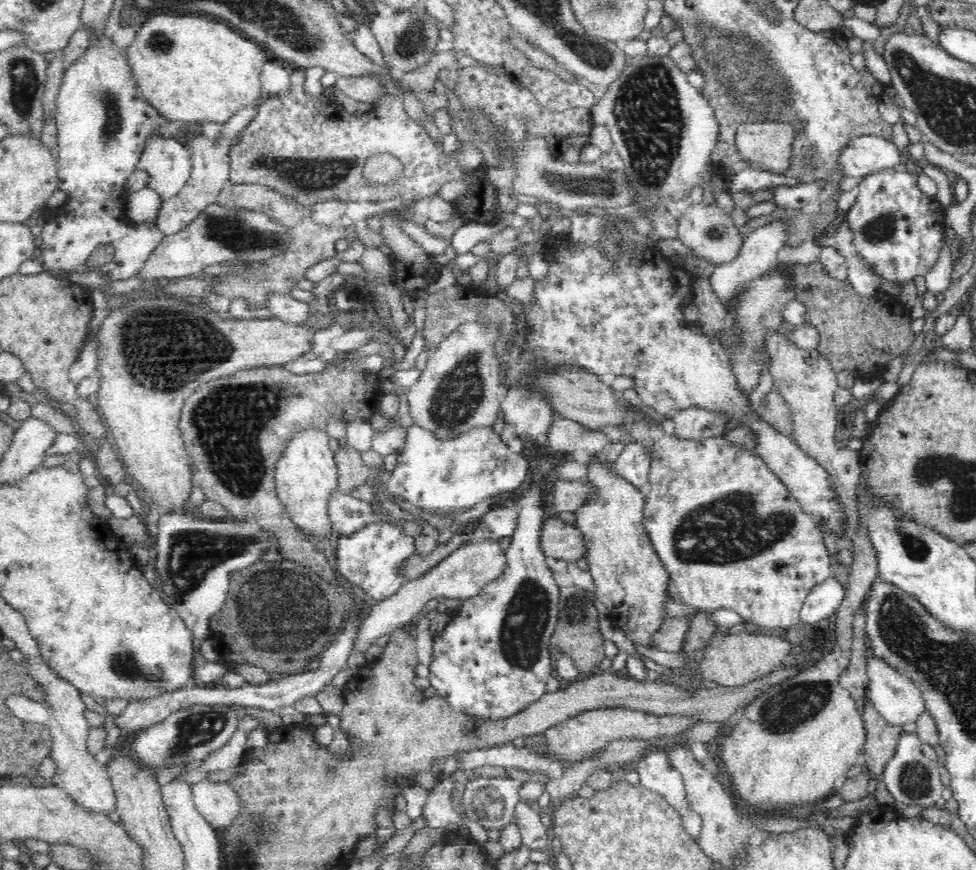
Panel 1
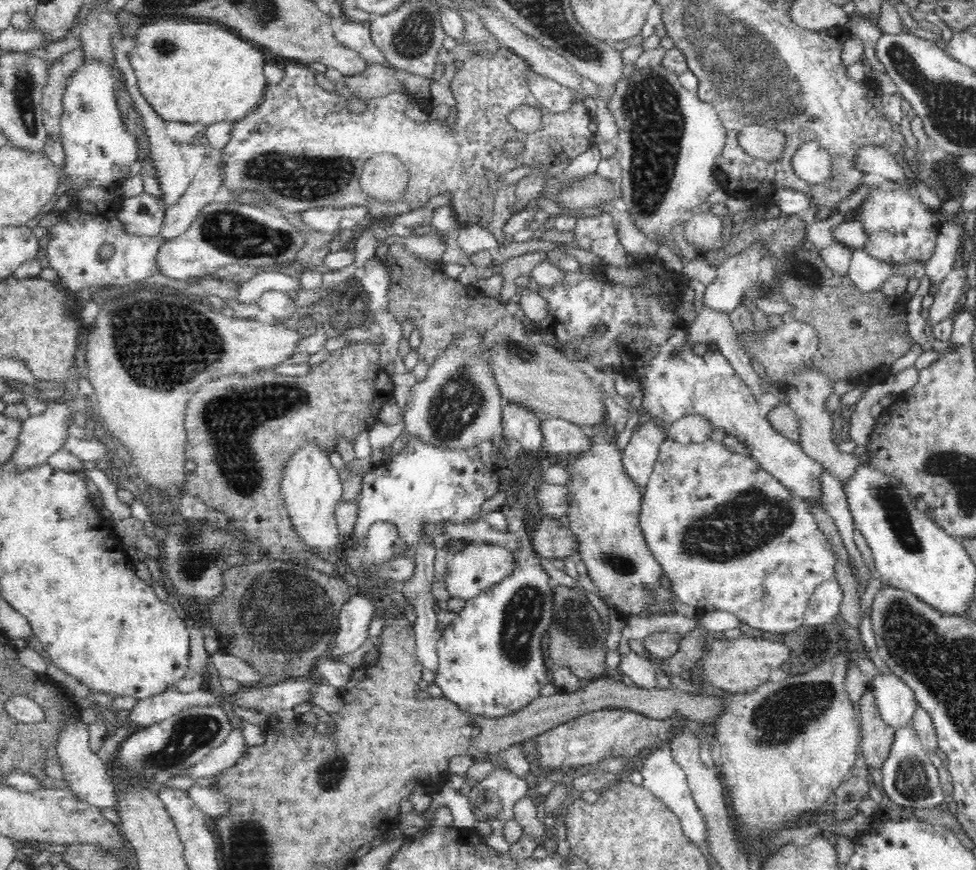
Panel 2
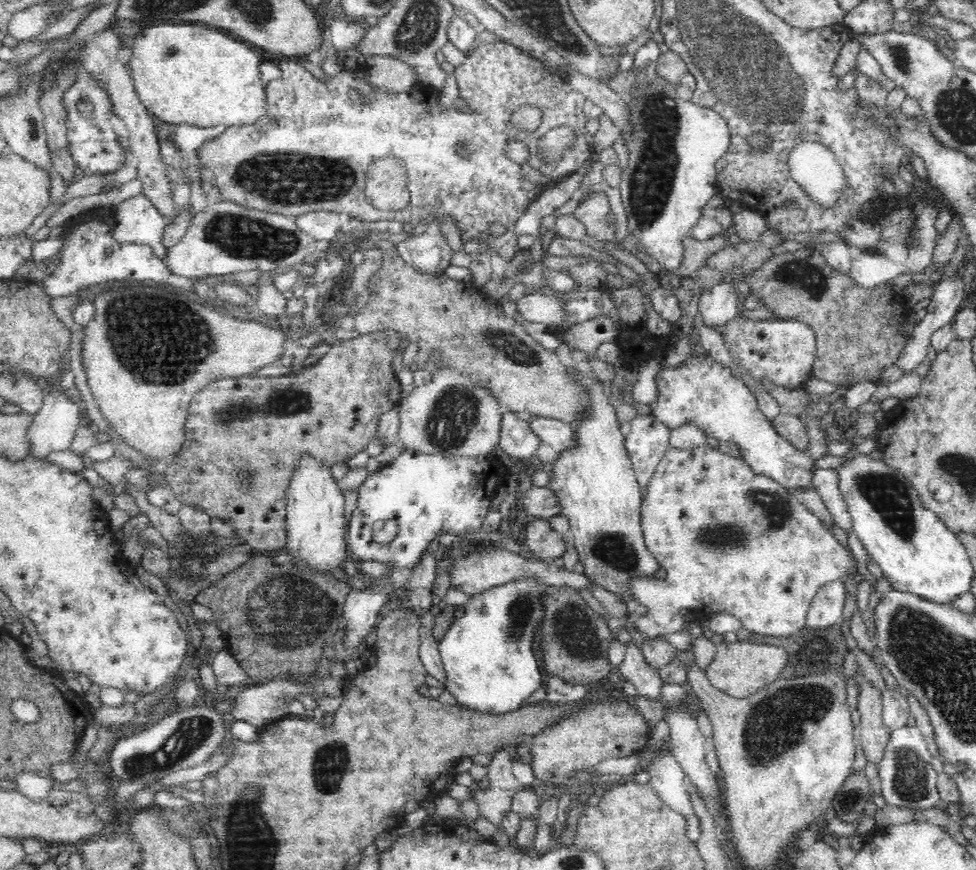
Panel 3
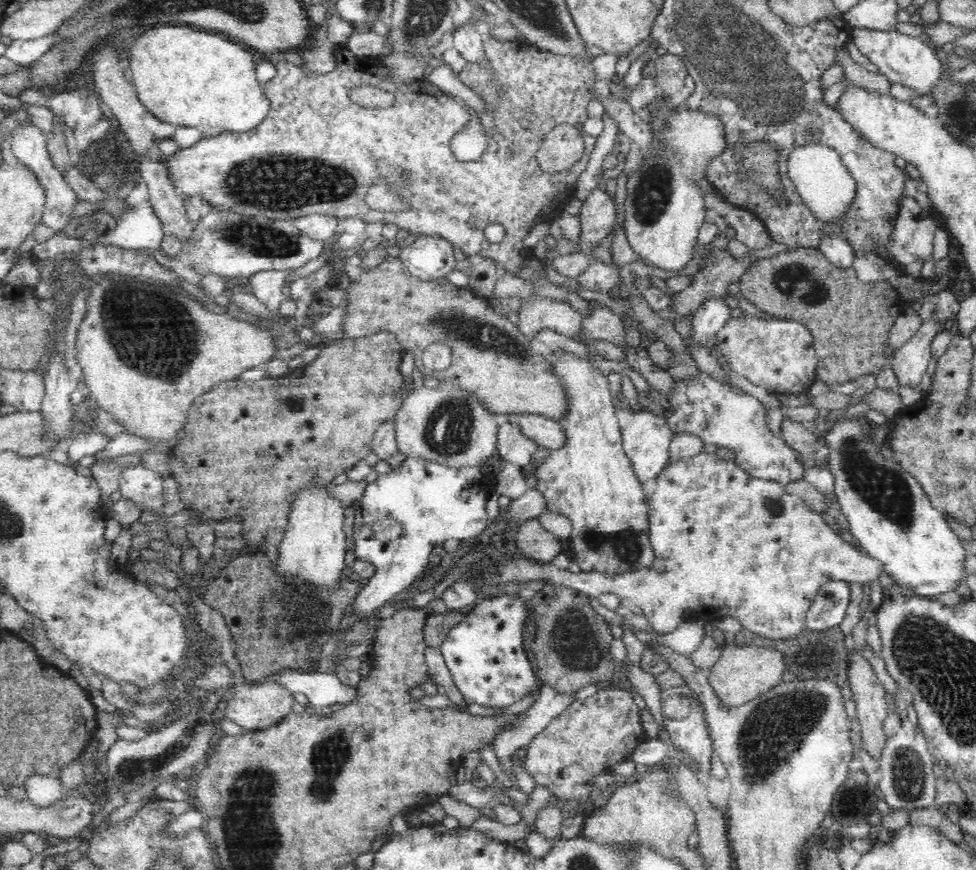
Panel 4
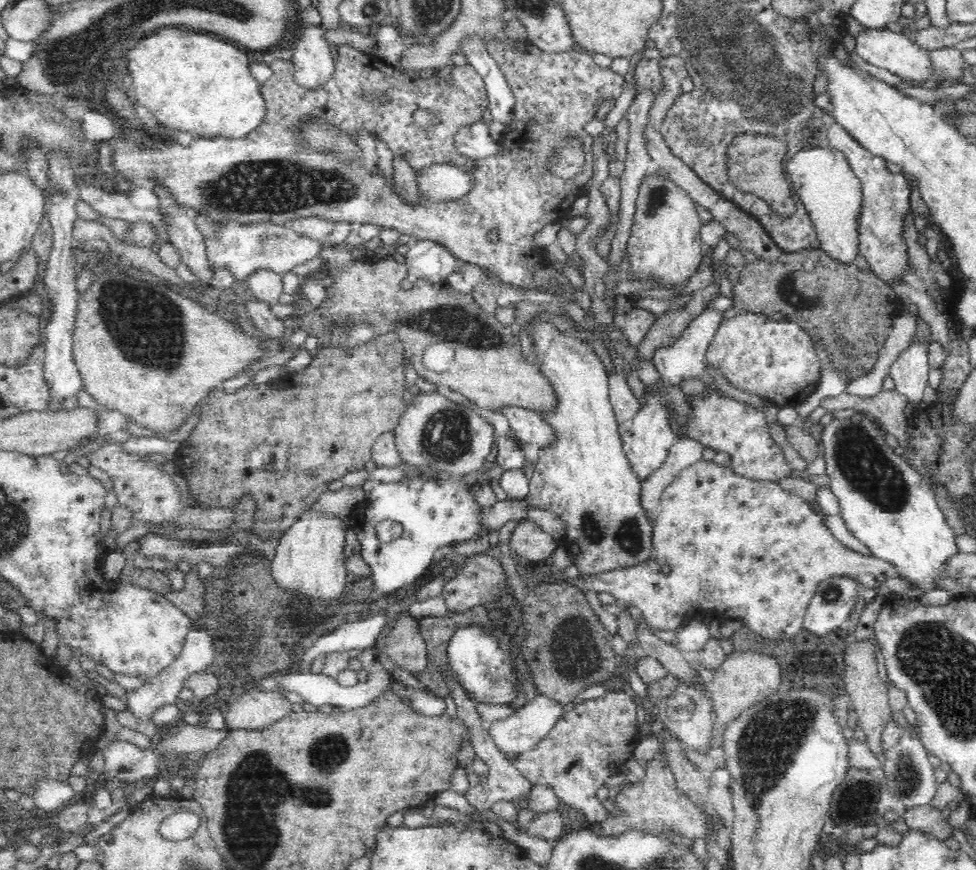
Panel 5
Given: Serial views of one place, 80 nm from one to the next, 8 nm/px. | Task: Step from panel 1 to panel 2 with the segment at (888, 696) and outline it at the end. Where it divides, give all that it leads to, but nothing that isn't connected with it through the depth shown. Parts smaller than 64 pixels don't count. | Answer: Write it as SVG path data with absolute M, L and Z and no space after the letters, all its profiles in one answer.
M878 674L870 690L874 691L877 707L888 726L899 729L912 723L918 702L915 693L900 678Z

